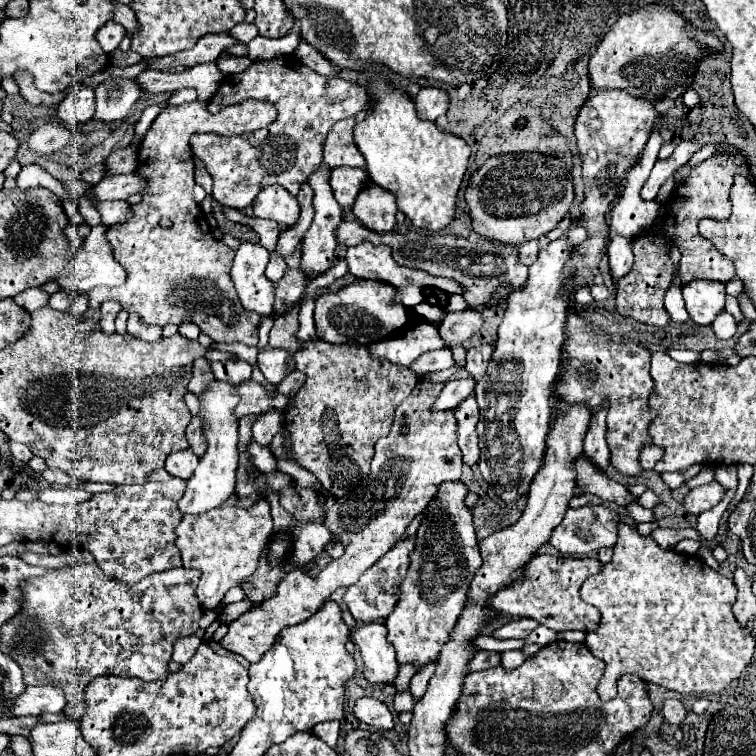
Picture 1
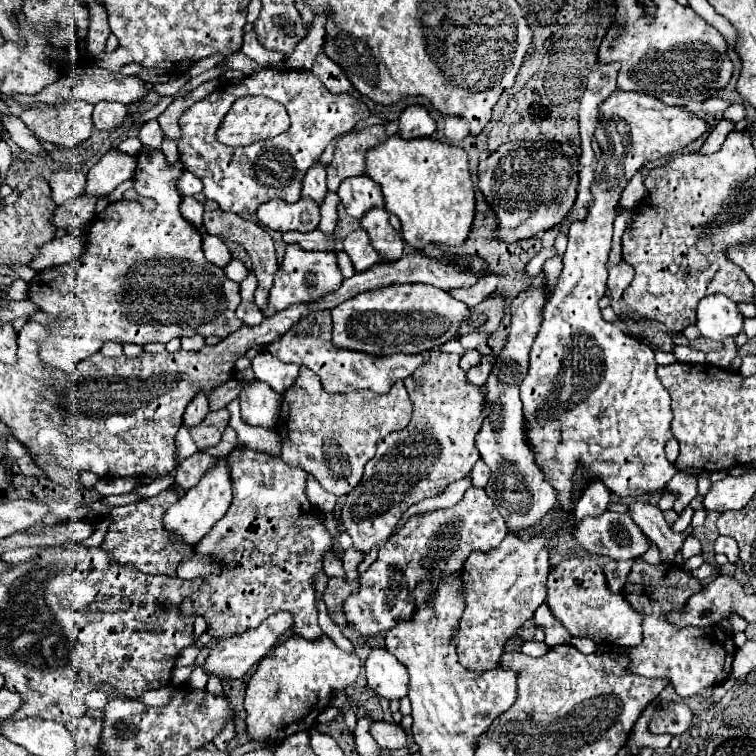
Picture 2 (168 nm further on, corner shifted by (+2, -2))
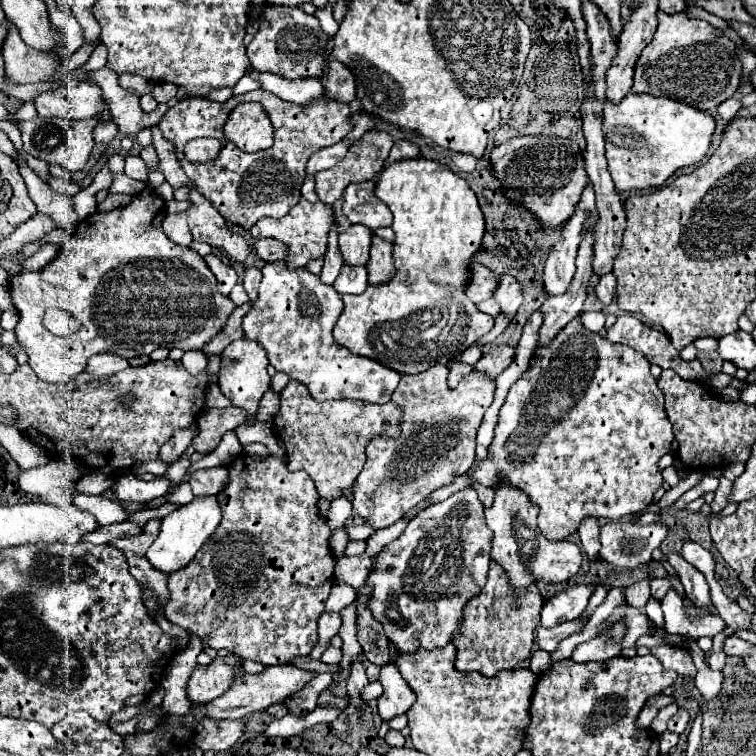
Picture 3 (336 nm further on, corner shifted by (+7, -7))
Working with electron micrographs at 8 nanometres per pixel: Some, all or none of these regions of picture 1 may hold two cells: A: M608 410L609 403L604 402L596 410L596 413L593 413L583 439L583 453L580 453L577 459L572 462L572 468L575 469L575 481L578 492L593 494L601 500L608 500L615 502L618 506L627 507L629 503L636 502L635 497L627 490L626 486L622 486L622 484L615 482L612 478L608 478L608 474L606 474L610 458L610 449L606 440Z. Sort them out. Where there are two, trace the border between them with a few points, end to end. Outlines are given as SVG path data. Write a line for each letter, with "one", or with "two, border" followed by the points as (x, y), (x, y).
A: two, border (582, 454), (594, 463), (605, 471)

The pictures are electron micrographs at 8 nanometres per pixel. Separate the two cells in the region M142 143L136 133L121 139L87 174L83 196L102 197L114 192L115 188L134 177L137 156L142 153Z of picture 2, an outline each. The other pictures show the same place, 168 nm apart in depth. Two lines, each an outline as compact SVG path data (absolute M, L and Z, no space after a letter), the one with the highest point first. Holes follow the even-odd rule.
M133 133L129 136L126 136L124 139L121 139L118 146L115 147L118 152L122 152L122 154L128 154L128 156L133 156L133 158L137 158L137 156L142 153L142 143L137 138L136 133Z
M111 149L89 170L83 196L112 194L119 184L134 177L136 166L137 158Z

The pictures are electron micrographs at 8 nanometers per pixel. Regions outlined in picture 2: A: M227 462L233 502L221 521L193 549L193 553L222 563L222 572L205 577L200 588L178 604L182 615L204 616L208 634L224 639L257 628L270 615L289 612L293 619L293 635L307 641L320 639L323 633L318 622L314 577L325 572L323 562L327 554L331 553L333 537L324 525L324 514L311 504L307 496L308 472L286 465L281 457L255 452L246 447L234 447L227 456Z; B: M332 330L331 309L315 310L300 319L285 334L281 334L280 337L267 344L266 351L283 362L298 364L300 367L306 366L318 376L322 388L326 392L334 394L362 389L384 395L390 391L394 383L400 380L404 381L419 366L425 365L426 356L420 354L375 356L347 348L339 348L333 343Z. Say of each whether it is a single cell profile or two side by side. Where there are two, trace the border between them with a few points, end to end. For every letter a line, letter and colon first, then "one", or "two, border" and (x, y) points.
A: one
B: one

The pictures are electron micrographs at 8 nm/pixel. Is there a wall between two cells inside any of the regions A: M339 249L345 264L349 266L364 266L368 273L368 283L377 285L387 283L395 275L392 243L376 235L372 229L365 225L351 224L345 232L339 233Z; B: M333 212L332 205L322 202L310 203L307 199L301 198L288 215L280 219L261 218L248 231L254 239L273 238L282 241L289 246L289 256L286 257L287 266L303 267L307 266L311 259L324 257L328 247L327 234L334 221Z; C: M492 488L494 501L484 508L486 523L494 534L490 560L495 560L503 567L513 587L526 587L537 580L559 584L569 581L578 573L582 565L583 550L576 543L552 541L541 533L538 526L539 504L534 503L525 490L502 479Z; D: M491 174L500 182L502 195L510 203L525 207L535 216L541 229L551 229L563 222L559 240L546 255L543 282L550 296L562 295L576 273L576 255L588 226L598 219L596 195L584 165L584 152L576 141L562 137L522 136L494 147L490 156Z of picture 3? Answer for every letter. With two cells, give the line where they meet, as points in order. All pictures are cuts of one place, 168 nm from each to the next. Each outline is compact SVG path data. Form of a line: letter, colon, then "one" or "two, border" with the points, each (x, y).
A: two, border (374, 232), (370, 239), (369, 258), (363, 265)
B: one
C: one
D: two, border (588, 180), (574, 205), (572, 213), (564, 222)

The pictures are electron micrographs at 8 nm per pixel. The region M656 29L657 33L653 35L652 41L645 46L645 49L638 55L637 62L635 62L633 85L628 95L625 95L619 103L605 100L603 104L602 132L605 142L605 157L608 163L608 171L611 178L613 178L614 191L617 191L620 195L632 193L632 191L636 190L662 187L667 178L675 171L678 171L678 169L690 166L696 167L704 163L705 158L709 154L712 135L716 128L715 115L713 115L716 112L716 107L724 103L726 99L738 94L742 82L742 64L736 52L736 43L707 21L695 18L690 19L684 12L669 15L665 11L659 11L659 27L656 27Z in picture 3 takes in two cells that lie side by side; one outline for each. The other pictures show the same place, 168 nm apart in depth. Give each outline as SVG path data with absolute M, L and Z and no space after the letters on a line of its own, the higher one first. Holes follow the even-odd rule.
M659 11L659 27L652 41L638 55L630 92L666 97L713 113L726 99L738 94L742 64L736 43L707 21L690 19L684 12L669 15Z
M629 92L619 103L605 100L603 104L602 132L608 171L613 178L614 191L632 193L636 190L662 187L667 178L678 169L698 166L705 162L715 131L715 115L666 97Z

